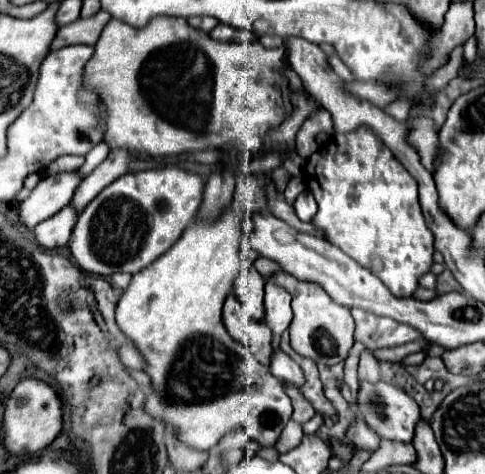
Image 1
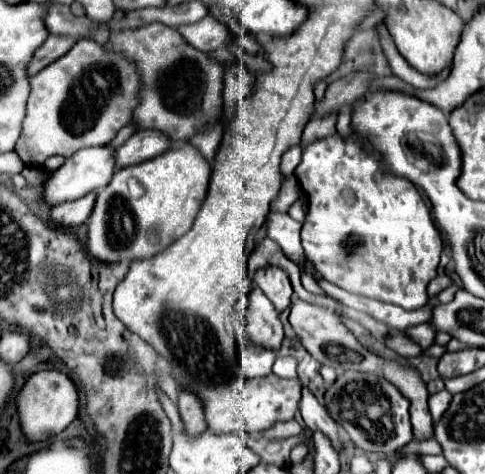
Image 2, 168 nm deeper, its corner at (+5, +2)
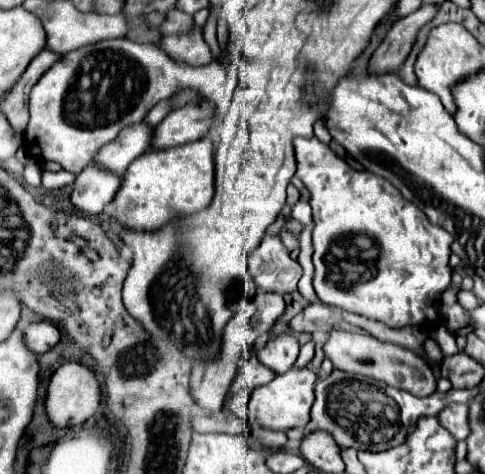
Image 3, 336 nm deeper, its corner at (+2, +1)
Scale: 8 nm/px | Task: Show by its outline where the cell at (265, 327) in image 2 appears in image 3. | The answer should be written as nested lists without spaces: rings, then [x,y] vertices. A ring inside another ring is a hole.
[[[289,334],[275,336],[271,342],[267,342],[261,350],[257,350],[257,358],[263,366],[271,368],[277,376],[285,374],[293,368],[299,354],[299,342],[297,338],[291,338]]]

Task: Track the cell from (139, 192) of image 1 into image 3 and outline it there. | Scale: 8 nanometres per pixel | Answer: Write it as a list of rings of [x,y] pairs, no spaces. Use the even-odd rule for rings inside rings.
[[[201,138],[167,150],[151,150],[133,160],[123,174],[119,196],[115,196],[115,220],[127,228],[153,230],[173,218],[195,214],[213,198],[213,142]]]

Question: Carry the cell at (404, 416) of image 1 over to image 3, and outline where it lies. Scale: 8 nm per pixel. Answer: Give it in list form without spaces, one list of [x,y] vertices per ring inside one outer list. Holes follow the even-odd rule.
[[[333,370],[325,380],[319,380],[315,386],[315,404],[311,408],[311,420],[305,430],[313,430],[313,420],[325,420],[325,430],[333,434],[333,438],[343,448],[355,448],[355,450],[389,450],[391,446],[399,446],[399,442],[405,442],[407,434],[415,430],[415,422],[423,414],[439,414],[445,406],[453,402],[467,402],[469,400],[467,390],[449,390],[445,394],[433,392],[427,398],[417,398],[405,390],[385,386],[379,380],[349,374],[343,370]]]

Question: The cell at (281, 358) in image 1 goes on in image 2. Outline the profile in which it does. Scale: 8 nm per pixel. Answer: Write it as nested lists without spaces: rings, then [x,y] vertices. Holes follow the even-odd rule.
[[[302,385],[300,393],[302,393],[302,397],[300,397],[300,413],[302,413],[302,419],[304,419],[306,427],[312,429],[312,431],[326,433],[330,437],[330,441],[334,443],[336,451],[340,451],[342,435],[340,435],[340,427],[336,425],[336,421],[332,421],[326,407],[322,407],[318,403],[318,399],[312,395],[312,391],[306,385]]]

